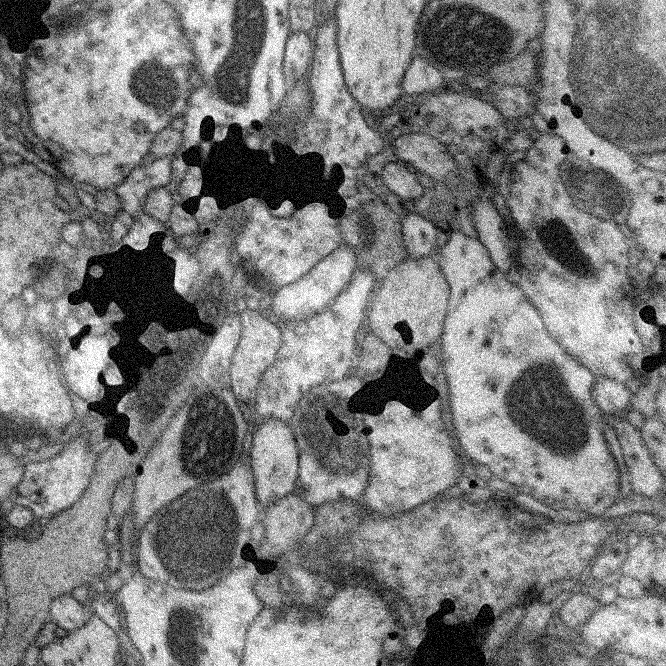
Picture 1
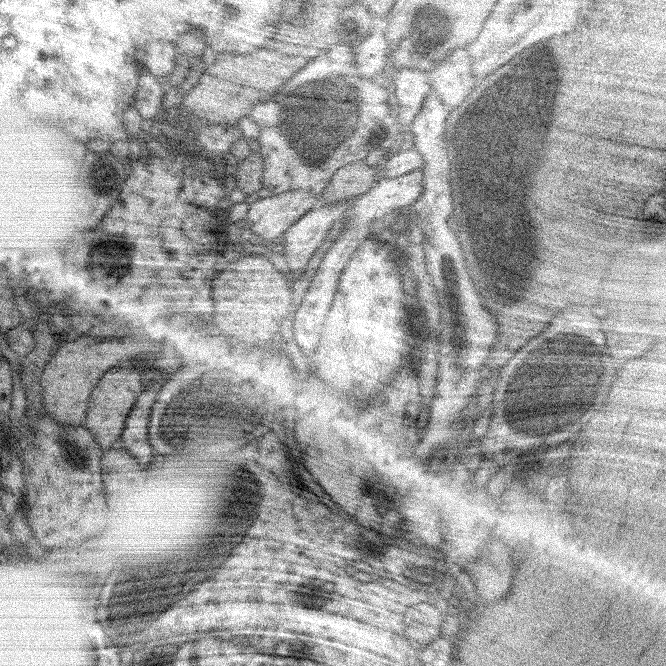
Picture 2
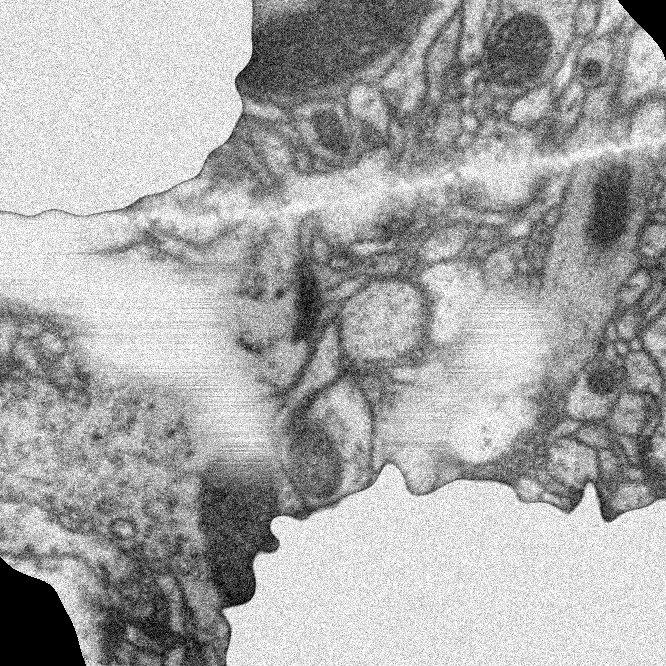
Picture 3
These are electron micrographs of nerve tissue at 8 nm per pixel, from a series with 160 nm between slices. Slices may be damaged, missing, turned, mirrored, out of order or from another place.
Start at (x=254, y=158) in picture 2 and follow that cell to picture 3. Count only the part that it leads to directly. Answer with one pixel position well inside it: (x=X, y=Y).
(x=499, y=270)

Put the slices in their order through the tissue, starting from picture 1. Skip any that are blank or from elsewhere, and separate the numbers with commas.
1, 3, 2

